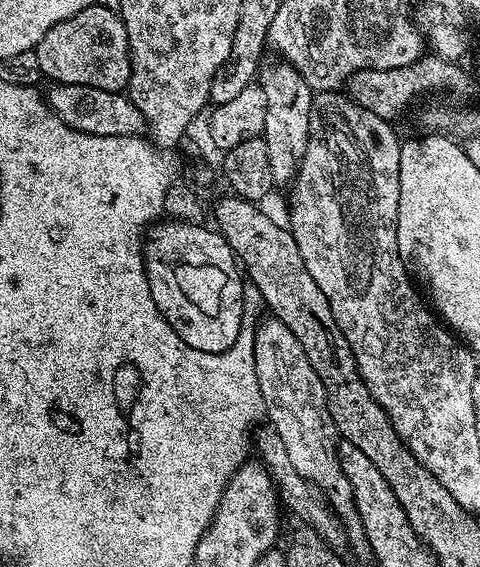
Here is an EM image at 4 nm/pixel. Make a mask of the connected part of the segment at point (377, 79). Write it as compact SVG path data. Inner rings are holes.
M424 54L409 66L397 66L393 70L361 70L354 72L346 81L345 92L365 110L377 114L382 120L394 121L411 103L415 96L426 92L451 92L463 84L463 72L458 63L442 60L434 54Z

